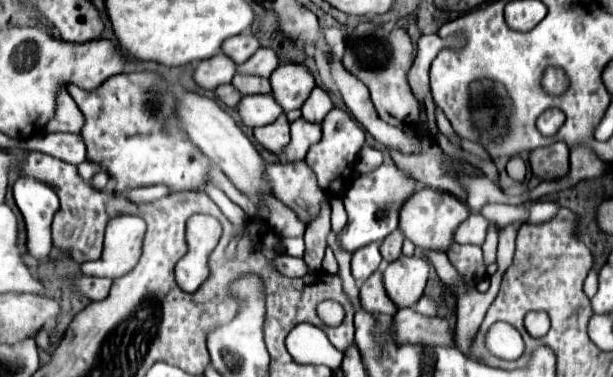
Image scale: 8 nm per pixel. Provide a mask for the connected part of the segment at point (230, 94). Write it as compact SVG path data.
M231 83L229 85L219 85L215 89L215 93L227 107L237 107L237 101L241 101L241 97L243 97Z

